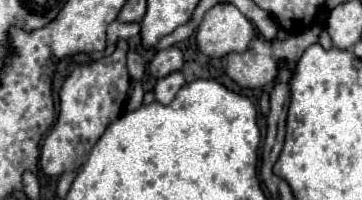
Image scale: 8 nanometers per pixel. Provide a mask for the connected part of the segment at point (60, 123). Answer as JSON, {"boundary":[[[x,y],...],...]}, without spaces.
{"boundary":[[[119,41],[113,55],[103,57],[89,65],[75,67],[73,73],[63,83],[59,91],[59,99],[61,99],[59,119],[53,125],[51,133],[47,135],[39,159],[43,173],[47,173],[49,177],[59,177],[65,171],[73,171],[81,167],[87,161],[87,155],[91,153],[93,145],[97,143],[95,139],[99,139],[107,129],[107,125],[123,113],[125,95],[129,89],[127,83],[131,83],[125,67],[127,49],[129,49],[127,41]]]}

